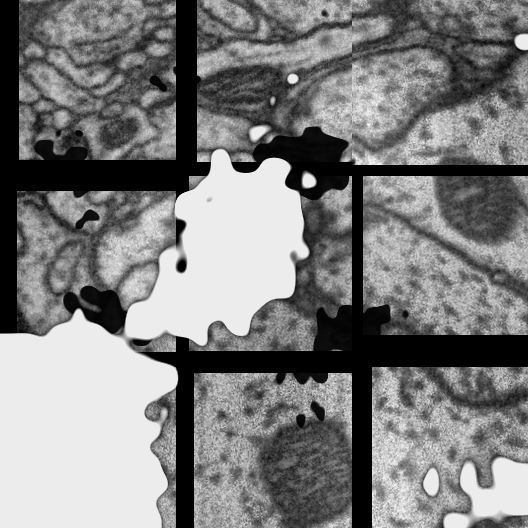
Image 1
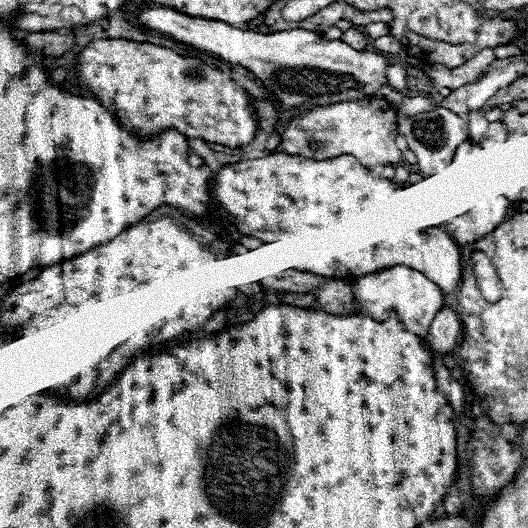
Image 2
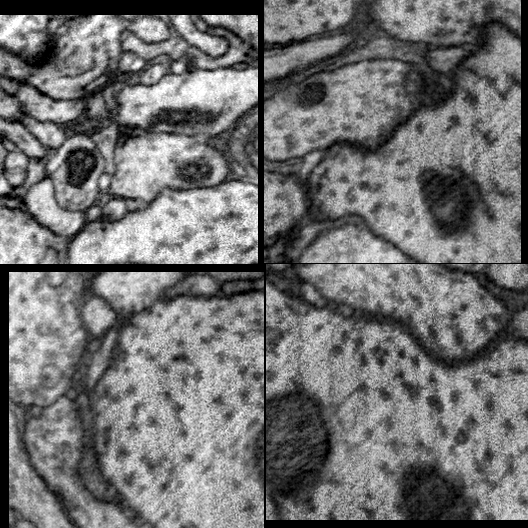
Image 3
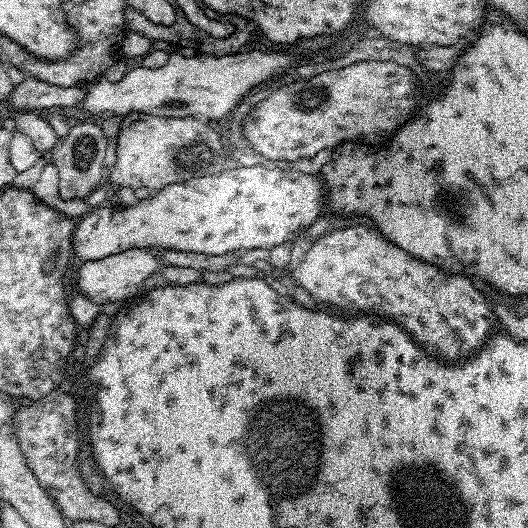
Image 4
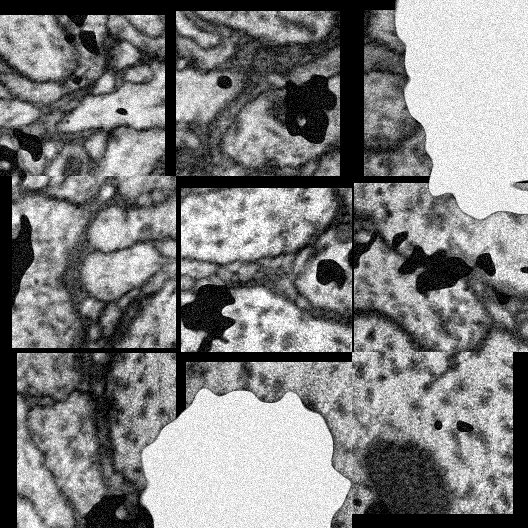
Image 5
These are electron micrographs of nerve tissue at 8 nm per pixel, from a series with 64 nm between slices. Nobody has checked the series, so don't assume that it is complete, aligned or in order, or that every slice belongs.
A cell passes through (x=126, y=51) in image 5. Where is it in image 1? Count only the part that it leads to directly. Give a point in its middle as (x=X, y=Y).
(x=167, y=34)

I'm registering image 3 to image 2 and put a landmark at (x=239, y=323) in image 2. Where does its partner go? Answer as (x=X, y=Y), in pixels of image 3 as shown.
(x=295, y=301)

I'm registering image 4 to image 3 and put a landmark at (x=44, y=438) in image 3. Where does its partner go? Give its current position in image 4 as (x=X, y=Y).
(x=35, y=430)

